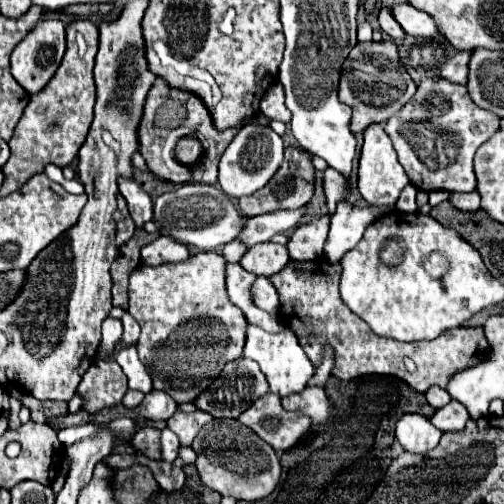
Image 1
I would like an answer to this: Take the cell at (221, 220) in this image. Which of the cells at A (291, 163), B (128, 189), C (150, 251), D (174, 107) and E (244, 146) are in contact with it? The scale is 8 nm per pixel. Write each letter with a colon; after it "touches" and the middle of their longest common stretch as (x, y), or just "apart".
A: touches (239, 210)
B: touches (152, 210)
C: touches (173, 238)
D: touches (199, 182)
E: touches (225, 193)

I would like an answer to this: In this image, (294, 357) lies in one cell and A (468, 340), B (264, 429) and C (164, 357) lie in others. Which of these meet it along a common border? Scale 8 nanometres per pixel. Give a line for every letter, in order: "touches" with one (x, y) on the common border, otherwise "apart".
A: touches (300, 344)
B: touches (275, 393)
C: touches (245, 339)

